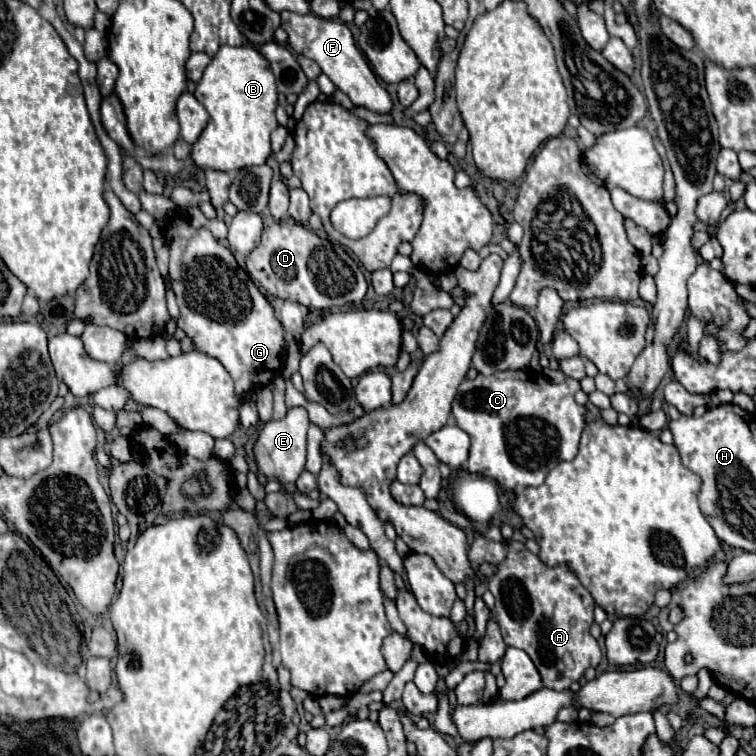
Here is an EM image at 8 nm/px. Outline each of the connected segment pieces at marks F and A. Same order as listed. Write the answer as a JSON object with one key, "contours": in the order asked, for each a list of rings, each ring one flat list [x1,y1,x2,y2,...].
{"contours":[[[283,12,281,14,281,28,289,36,291,50,295,54,303,54,307,58,313,58,321,66,321,72,327,74,331,78,331,82,341,92,345,92,355,106,363,106,363,108,377,112,377,114,389,114,391,112,391,108,393,108,391,94,377,82,377,76,369,68,363,54,355,48,351,30,345,24,325,20,325,18,315,16,311,12,309,14]],[[509,542,509,554,503,562,497,564,495,574,489,578,489,590,495,596,493,614,499,622,503,640,507,646,521,648,529,654,533,664,537,666,543,686,551,690,565,690,571,682,579,680,589,666,597,666,601,662,601,650,597,640,589,634,589,626,593,624,593,596,581,586,581,582,573,576,567,566,549,568,545,566,537,554,531,554,523,542]]]}

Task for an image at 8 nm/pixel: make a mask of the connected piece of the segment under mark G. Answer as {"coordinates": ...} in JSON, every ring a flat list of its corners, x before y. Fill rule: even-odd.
{"coordinates":[[175,216,169,220,171,224,165,226,165,238,169,242,171,260,169,260,169,276,173,282,173,290,177,296,177,304,181,310,179,316,179,328,187,332,189,338,193,338,193,344,197,350,217,358,227,372,235,380,235,390,243,398,251,390,269,384,281,374,281,350,285,346,283,340,283,328,279,320,275,318,275,312,269,304,269,300,257,290,257,286,251,286,249,276,237,266,233,254,229,248,219,244,213,234,207,228,193,228,189,222]]}

